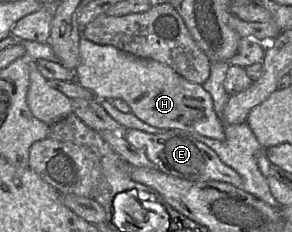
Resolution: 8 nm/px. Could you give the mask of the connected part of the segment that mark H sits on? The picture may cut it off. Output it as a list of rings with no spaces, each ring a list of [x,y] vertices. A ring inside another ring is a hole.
[[[83,36],[81,37],[79,42],[79,56],[80,56],[80,63],[74,72],[74,80],[83,88],[91,91],[96,99],[103,99],[103,100],[121,99],[130,106],[131,113],[134,114],[138,119],[145,122],[146,124],[149,124],[150,126],[159,129],[182,130],[189,133],[197,133],[199,135],[217,139],[220,141],[225,140],[225,132],[224,132],[225,123],[223,123],[223,121],[221,120],[221,118],[218,116],[218,114],[214,109],[212,96],[203,88],[202,85],[186,80],[177,72],[175,72],[171,67],[155,60],[136,57],[122,50],[119,50],[118,48],[111,45],[95,44],[84,38]]]

